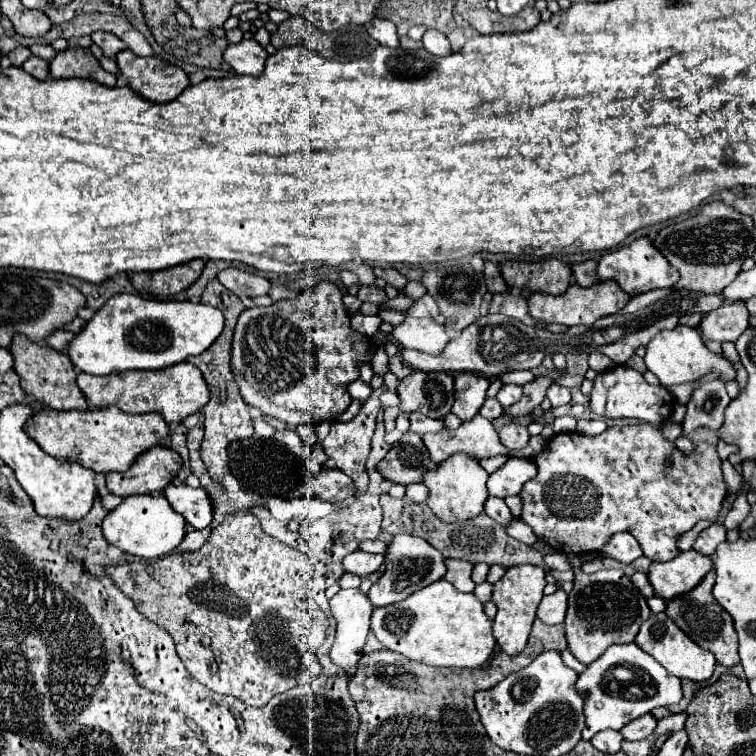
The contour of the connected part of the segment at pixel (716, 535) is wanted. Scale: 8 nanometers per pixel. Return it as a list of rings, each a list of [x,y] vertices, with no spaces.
[[[712,524],[704,532],[700,532],[698,540],[694,542],[694,550],[704,556],[710,556],[710,554],[714,554],[716,546],[722,544],[724,540],[726,540],[726,528],[722,524]]]

